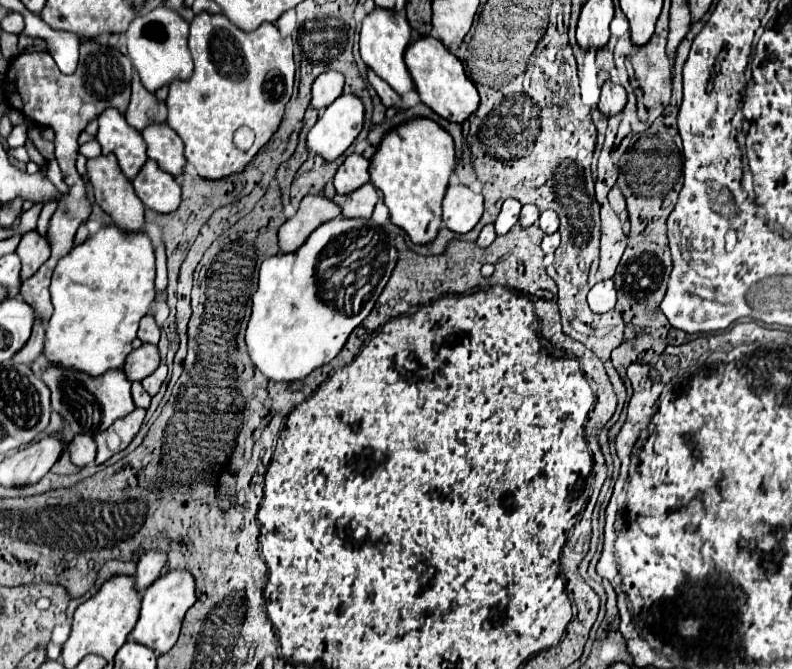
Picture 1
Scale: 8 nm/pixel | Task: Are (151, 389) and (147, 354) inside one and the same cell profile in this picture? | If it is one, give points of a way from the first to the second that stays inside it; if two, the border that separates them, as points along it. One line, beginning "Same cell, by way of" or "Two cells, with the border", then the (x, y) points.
Two cells, with the border (142, 382), (144, 379), (147, 379), (150, 375), (152, 375), (152, 373), (154, 373), (156, 369), (158, 369), (162, 361)

